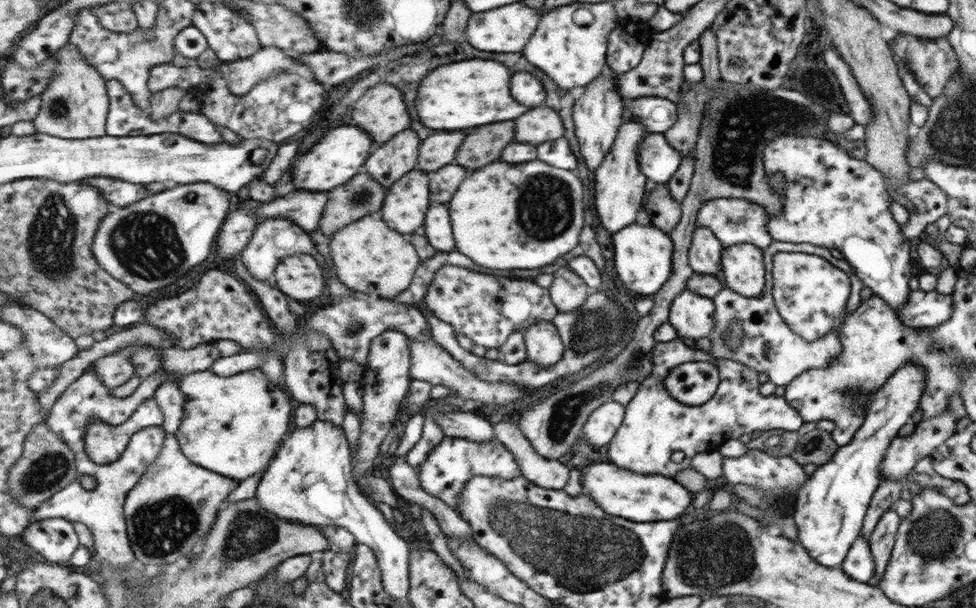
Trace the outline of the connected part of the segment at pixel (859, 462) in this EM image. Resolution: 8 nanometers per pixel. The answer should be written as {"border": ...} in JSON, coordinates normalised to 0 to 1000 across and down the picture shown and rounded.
{"border":[[[929,599],[911,620],[888,668],[886,689],[874,722],[860,735],[851,757],[837,768],[818,808],[818,826],[811,840],[818,893],[844,933],[860,933],[879,885],[886,836],[903,793],[900,778],[907,755],[908,737],[919,719],[927,691],[940,674],[948,646],[949,613],[940,599]]]}

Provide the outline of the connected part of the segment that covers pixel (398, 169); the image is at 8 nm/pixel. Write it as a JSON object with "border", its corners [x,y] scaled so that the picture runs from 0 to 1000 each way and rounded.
{"border":[[[411,217],[409,224],[405,224],[405,230],[394,234],[382,250],[376,263],[376,280],[373,281],[400,309],[429,273],[429,240],[431,230],[427,217]]]}

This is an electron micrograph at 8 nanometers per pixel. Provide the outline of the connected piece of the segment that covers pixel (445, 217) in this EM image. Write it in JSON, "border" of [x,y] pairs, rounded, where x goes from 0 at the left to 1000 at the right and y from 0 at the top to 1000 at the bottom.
{"border":[[[446,339],[442,342],[442,349],[439,347],[435,385],[441,400],[454,416],[464,414],[468,408],[462,375],[462,352],[458,339]]]}

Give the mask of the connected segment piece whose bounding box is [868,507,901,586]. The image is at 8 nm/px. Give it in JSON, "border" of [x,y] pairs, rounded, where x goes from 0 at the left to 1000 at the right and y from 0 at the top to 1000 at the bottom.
{"border":[[[915,834],[908,839],[901,850],[900,860],[889,882],[892,914],[895,916],[895,946],[891,956],[892,962],[898,964],[898,957],[903,951],[904,941],[907,938],[908,921],[911,918],[916,896],[922,854]]]}

